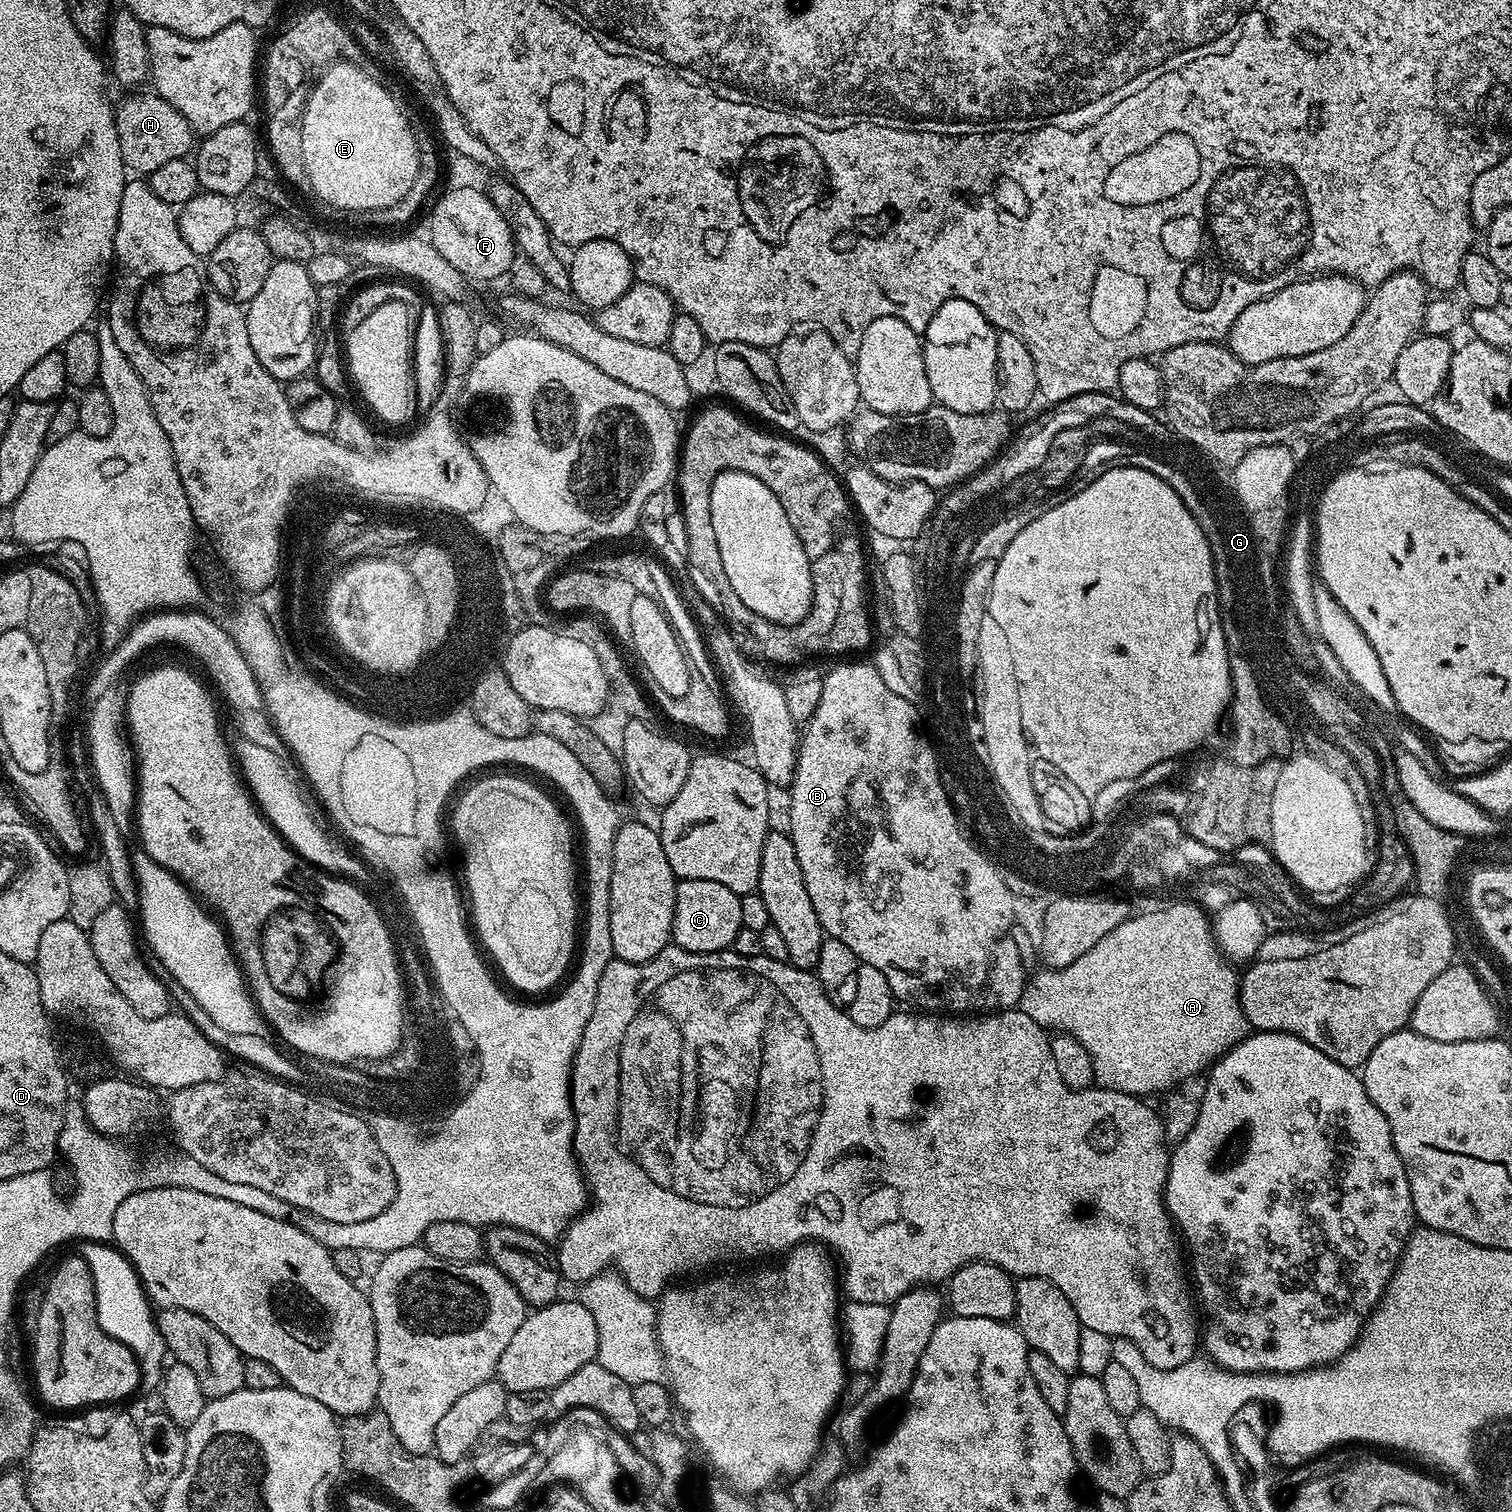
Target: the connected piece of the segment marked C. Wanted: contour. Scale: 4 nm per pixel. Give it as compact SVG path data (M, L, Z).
M680 880L677 883L671 939L675 947L687 952L722 952L731 949L734 938L742 927L744 927L742 906L740 897L734 894L734 890L726 890L722 882L710 882L709 880Z

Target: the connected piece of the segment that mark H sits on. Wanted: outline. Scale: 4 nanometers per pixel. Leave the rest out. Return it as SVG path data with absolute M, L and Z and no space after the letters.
M147 91L141 96L126 97L114 108L118 150L122 150L125 169L132 174L147 174L158 170L158 166L166 166L166 162L183 160L194 148L194 133L190 122L186 122L186 118L182 118L182 114L174 110L170 102L156 95L155 91Z

